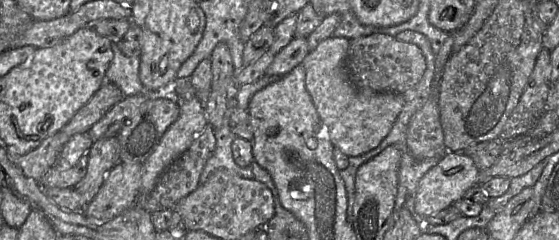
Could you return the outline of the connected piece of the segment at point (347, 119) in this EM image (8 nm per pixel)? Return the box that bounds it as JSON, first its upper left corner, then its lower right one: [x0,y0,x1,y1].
[302,37,405,157]

